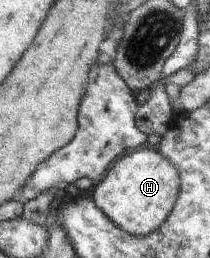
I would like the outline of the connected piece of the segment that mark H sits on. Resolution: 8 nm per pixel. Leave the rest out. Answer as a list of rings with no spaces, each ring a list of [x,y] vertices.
[[[135,149],[113,162],[94,187],[94,203],[113,224],[129,234],[145,236],[159,229],[173,210],[180,193],[180,176],[175,165],[159,151]]]

